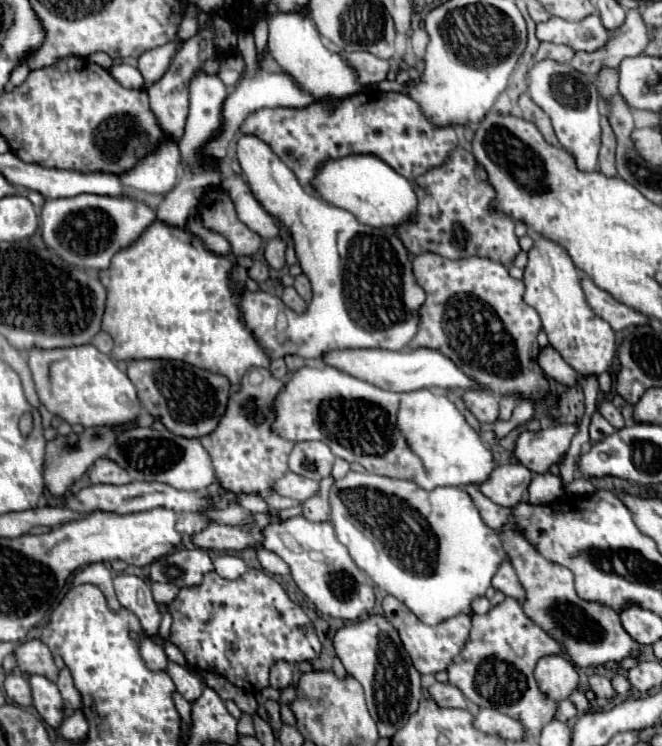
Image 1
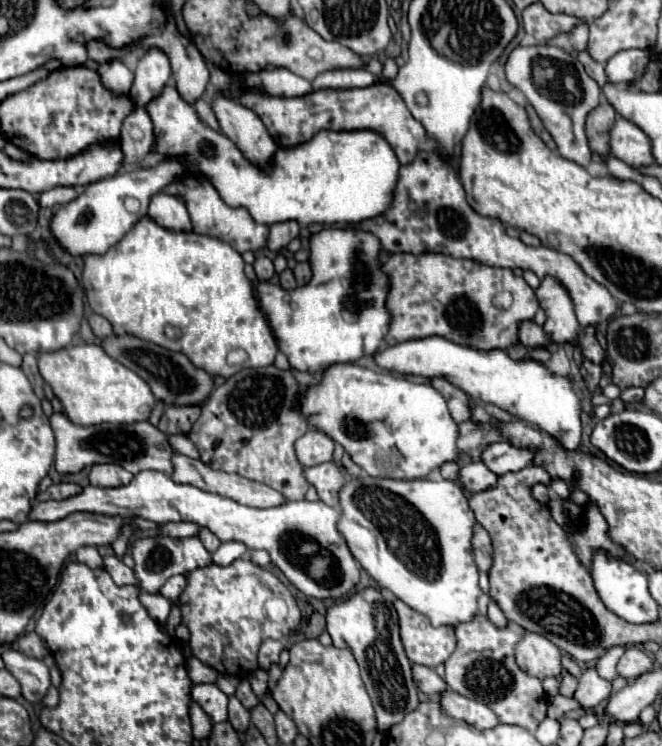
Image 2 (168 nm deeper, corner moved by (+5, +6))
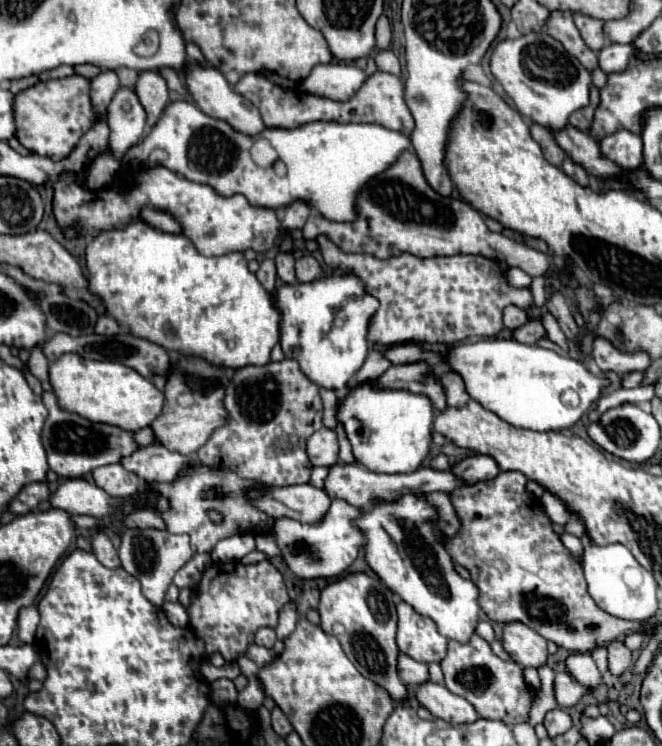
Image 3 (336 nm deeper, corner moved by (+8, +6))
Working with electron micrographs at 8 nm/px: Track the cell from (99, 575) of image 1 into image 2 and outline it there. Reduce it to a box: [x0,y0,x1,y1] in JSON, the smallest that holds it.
[76,547,102,567]

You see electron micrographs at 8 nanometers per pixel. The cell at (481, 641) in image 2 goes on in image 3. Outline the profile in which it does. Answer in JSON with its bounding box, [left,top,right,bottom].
[441,633,535,725]

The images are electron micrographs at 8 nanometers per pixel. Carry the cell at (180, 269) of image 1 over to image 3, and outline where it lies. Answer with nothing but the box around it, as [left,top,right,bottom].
[85,219,281,369]

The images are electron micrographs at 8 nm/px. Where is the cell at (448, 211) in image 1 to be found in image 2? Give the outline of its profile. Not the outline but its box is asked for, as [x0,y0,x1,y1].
[354,151,618,329]

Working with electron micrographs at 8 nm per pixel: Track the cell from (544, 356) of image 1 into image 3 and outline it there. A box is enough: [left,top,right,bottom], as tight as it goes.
[503,305,529,331]

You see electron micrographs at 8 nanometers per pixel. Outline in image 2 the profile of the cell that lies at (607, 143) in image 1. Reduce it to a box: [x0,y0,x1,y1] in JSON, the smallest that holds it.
[586,103,616,155]

